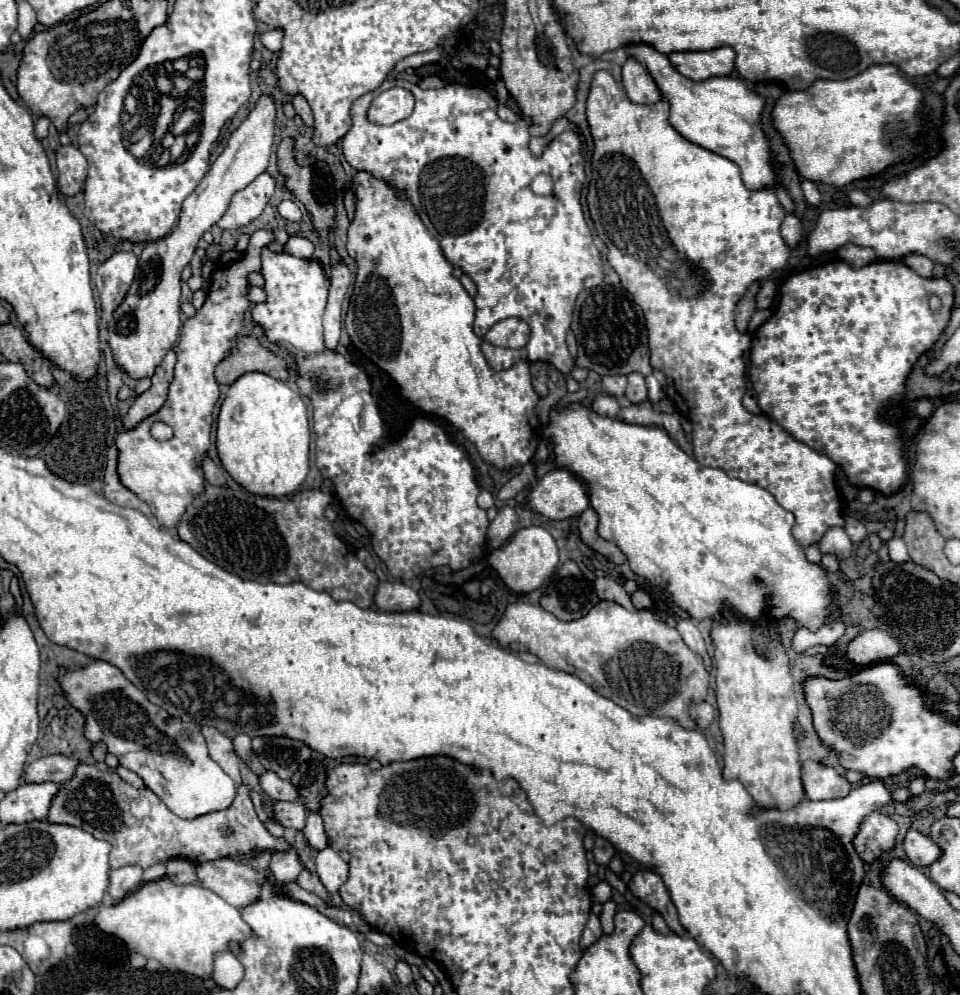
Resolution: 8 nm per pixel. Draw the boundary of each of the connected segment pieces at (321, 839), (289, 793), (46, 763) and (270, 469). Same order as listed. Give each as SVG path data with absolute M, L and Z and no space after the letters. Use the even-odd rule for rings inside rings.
M309 812L309 816L307 816L307 826L305 826L305 830L303 830L303 836L305 836L307 844L311 844L311 846L317 848L317 850L323 850L323 848L329 846L323 818L321 818L317 812Z
M265 772L259 776L261 780L261 788L267 792L267 796L271 800L287 800L287 802L295 802L299 800L297 788L291 784L291 780L281 780L277 774L273 772Z
M45 756L45 758L39 758L31 764L27 764L27 768L23 772L23 780L25 782L63 784L73 776L77 764L79 764L77 760L67 758L67 756Z
M289 369L290 381L287 384L263 374L263 372L251 372L245 374L241 378L237 378L223 404L221 404L221 412L219 412L219 420L217 420L217 452L221 458L223 468L229 472L229 476L241 484L245 490L259 494L259 496L273 496L273 498L283 498L295 490L299 490L299 486L303 484L307 472L309 472L309 442L311 438L315 438L313 432L313 412L305 408L305 402L301 398L299 388L295 382L295 375Z

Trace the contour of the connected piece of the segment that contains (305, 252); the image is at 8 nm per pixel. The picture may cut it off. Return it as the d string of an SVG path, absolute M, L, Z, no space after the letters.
M291 236L291 238L285 242L283 252L285 252L285 254L293 254L293 256L297 256L297 258L311 258L311 254L313 254L313 244L311 244L307 238Z

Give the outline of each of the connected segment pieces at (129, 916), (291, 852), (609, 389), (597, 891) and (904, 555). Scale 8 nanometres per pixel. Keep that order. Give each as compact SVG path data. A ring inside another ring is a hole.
M167 878L147 882L123 900L101 904L93 908L93 912L93 924L101 932L123 940L129 950L145 958L155 958L171 972L187 972L199 978L211 978L215 954L229 950L231 942L241 944L251 934L251 928L241 920L239 910L215 892L205 890L199 884L175 886Z
M289 846L289 850L277 852L269 864L269 870L273 874L273 878L281 884L285 882L295 882L297 876L303 870L303 862L299 856L299 850L295 846Z
M604 376L601 379L602 390L611 396L621 398L626 390L627 376Z
M599 882L599 884L593 888L593 900L605 904L607 900L611 900L611 890L613 890L613 888L609 886L609 882Z
M891 538L887 542L887 548L889 548L891 562L895 562L895 564L909 562L909 552L907 552L907 546L905 546L905 542L901 538Z

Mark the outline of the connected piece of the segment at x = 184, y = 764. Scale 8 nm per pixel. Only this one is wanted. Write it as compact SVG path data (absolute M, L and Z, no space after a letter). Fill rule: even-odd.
M95 660L81 668L59 668L57 684L65 700L83 714L85 736L95 746L103 742L119 764L133 770L145 786L155 792L179 818L195 818L213 810L229 808L235 798L235 782L211 760L199 726L171 718L163 708L151 704L119 668Z

